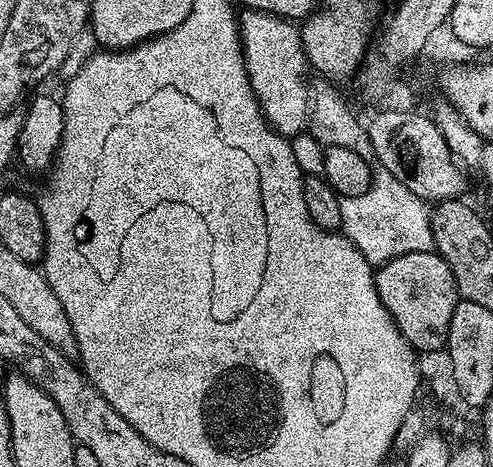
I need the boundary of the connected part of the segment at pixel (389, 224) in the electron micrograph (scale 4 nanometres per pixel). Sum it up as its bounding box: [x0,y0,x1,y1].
[340,166,434,266]

